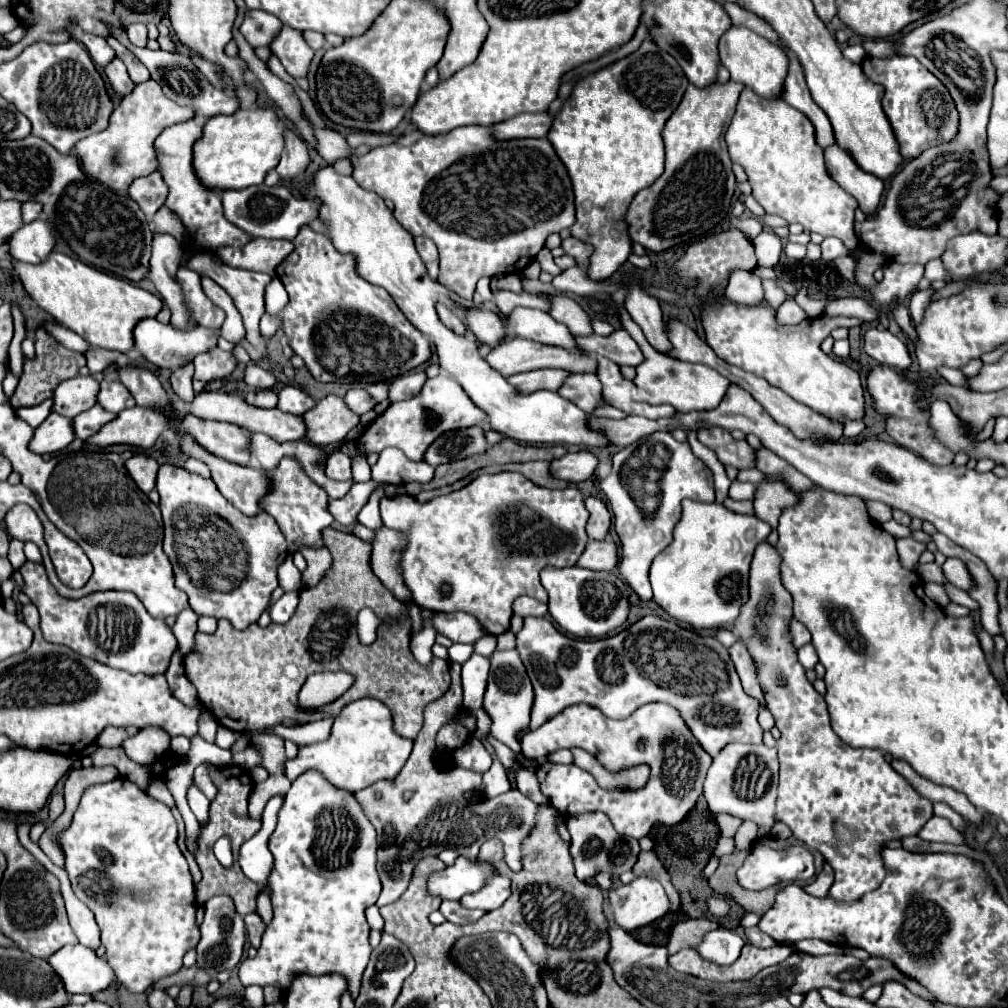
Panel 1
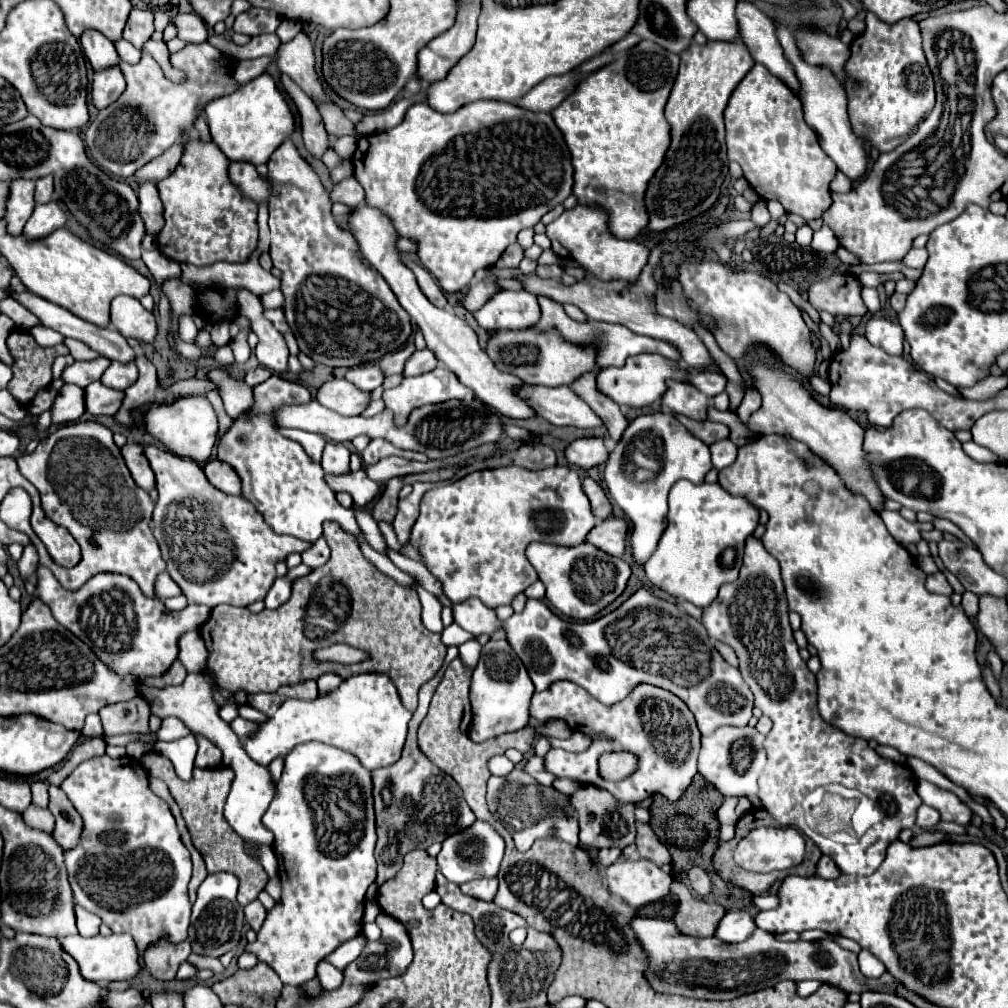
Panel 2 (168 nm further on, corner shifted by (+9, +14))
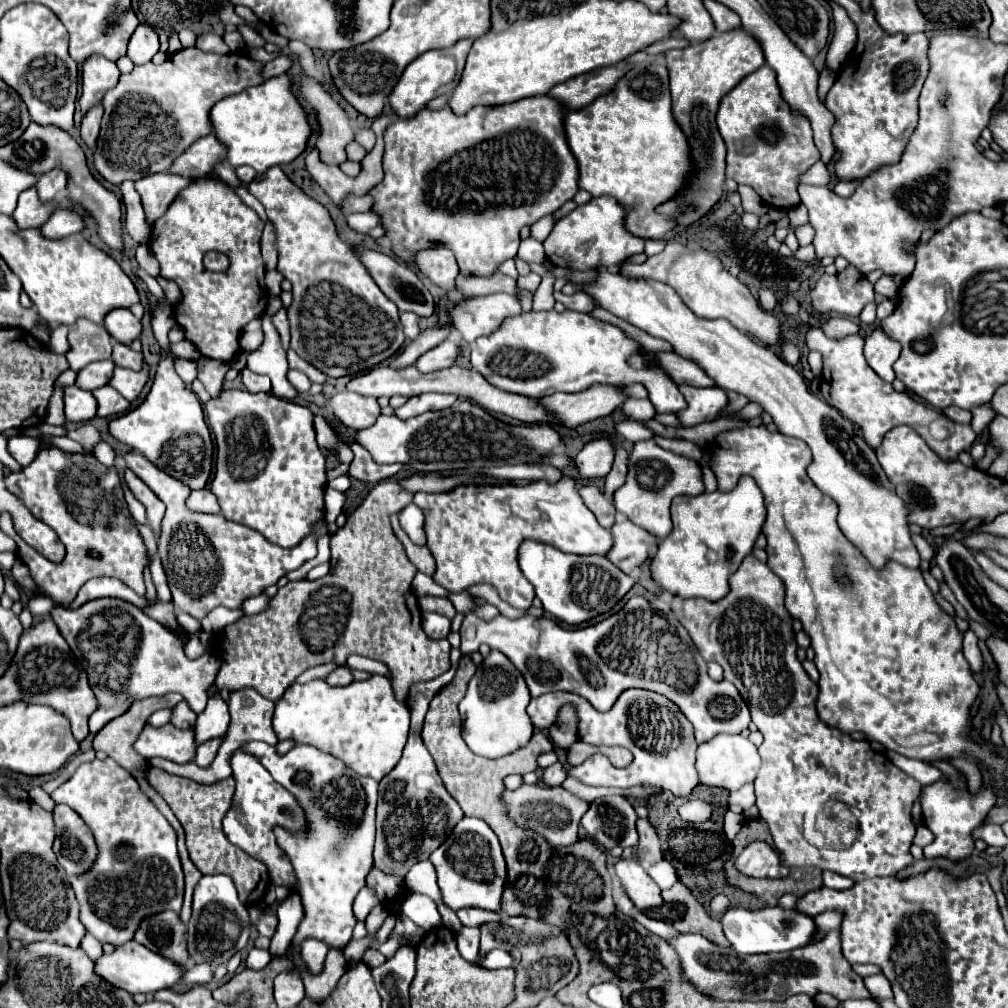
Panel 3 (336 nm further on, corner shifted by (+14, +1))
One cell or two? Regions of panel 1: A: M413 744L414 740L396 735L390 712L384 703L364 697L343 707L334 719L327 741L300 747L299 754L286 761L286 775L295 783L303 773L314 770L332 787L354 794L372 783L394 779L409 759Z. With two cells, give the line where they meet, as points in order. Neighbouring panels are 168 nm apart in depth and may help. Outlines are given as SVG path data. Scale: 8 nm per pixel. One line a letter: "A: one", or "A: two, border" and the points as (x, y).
A: one

